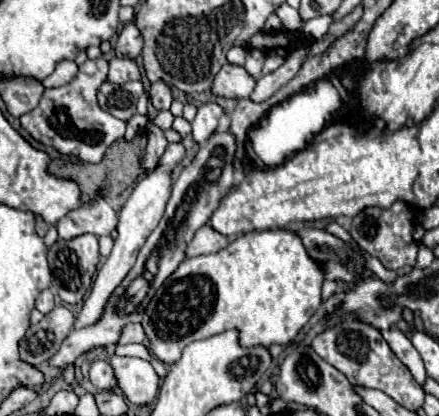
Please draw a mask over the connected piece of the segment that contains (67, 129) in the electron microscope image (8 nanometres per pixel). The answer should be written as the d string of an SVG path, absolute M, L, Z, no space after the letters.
M87 60L79 66L77 76L61 86L45 90L35 110L19 118L23 130L27 130L37 142L55 148L61 154L75 154L83 162L97 164L103 160L105 150L125 134L125 122L103 112L97 104L97 90L107 80L107 60Z

